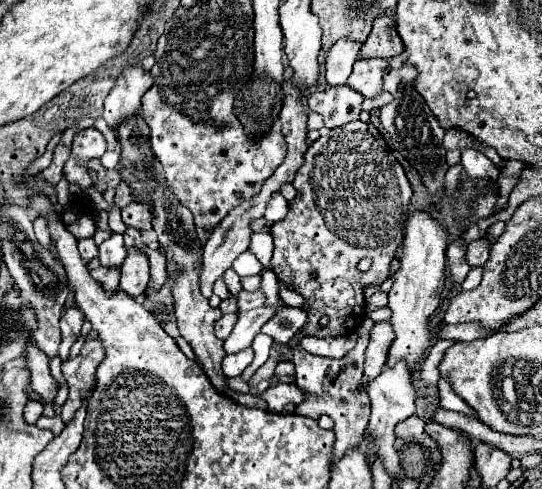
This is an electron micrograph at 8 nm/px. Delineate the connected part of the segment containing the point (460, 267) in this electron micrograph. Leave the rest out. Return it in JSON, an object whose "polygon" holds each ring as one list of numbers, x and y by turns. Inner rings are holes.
{"polygon":[[453,241,447,247,447,263,449,263,449,269,451,269,453,283,461,285,465,281,467,273,471,271,471,267,465,261,465,245,461,245,459,241]]}

